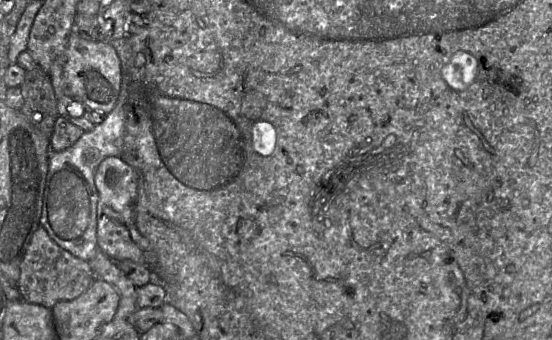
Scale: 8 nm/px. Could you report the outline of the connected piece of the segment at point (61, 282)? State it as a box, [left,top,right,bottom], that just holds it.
[16,227,95,309]

